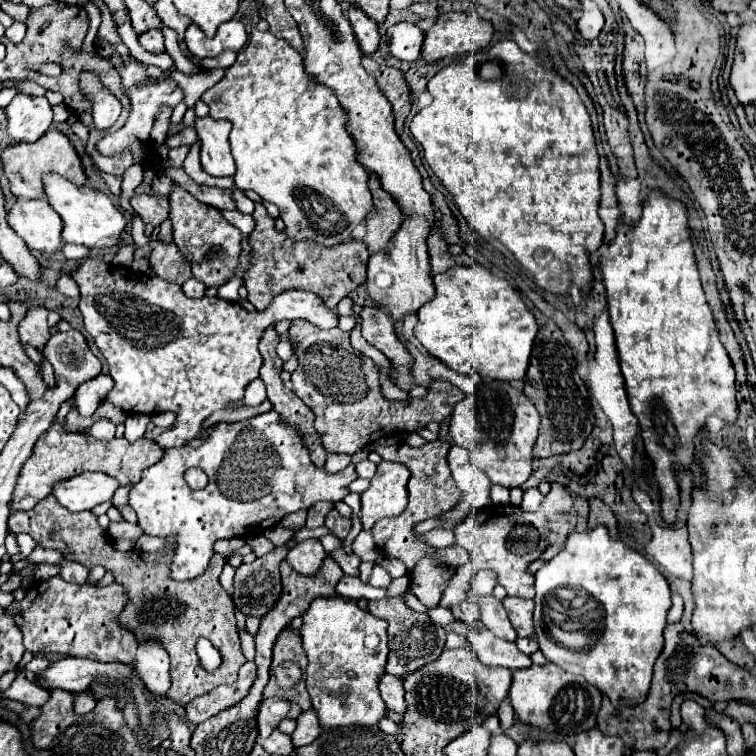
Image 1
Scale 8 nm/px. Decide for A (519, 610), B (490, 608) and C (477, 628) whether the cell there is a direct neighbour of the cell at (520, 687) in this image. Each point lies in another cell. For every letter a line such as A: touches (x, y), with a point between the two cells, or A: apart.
A: apart
B: apart
C: touches (521, 668)

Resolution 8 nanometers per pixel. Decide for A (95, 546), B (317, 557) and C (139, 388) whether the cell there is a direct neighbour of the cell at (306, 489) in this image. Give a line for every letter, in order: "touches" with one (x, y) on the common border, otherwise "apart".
A: touches (190, 579)
B: apart
C: touches (175, 447)

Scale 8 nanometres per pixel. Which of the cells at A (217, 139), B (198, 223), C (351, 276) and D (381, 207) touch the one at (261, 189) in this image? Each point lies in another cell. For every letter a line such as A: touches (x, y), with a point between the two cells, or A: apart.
A: touches (229, 140)
B: apart
C: touches (314, 240)
D: touches (371, 195)

